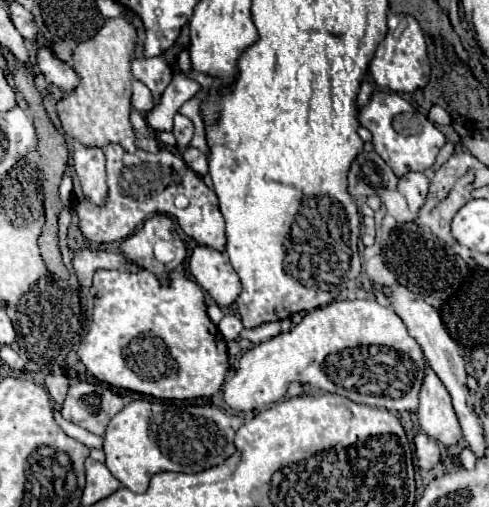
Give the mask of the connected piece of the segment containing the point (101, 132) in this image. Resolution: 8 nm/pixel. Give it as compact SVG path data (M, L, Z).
M111 18L105 22L105 26L87 42L81 42L75 52L73 52L73 68L81 78L81 84L77 90L73 90L71 94L67 94L63 100L57 102L57 112L61 118L61 126L65 130L67 136L71 136L73 140L79 140L83 146L91 146L91 148L103 148L111 142L121 144L127 152L135 152L135 132L133 126L129 122L129 114L131 114L131 82L133 82L133 74L131 74L131 56L137 44L137 30L131 22L127 22L125 18Z

